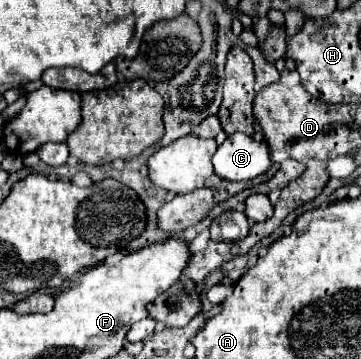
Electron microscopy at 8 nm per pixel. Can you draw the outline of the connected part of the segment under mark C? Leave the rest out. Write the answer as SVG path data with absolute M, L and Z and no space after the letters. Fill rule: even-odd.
M245 133L229 135L213 155L213 169L225 181L247 181L271 167L265 141L255 141Z

